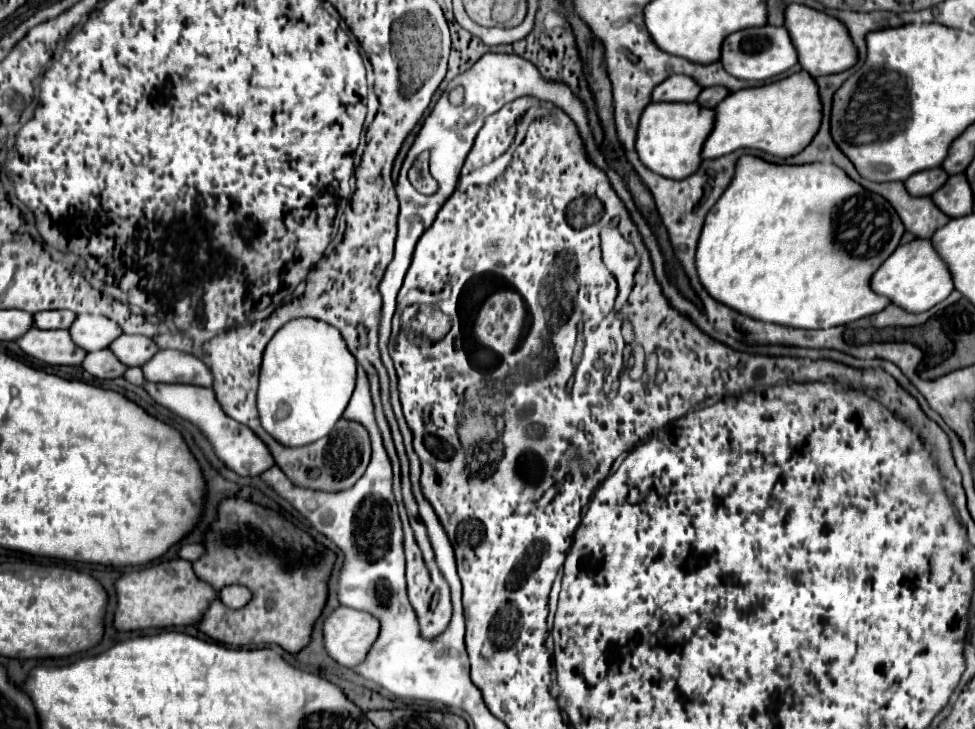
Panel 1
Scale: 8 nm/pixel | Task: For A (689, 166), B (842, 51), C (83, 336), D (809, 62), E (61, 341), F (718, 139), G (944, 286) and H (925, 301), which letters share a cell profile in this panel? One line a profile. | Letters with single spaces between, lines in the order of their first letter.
A
B D
C
E
F
G H

